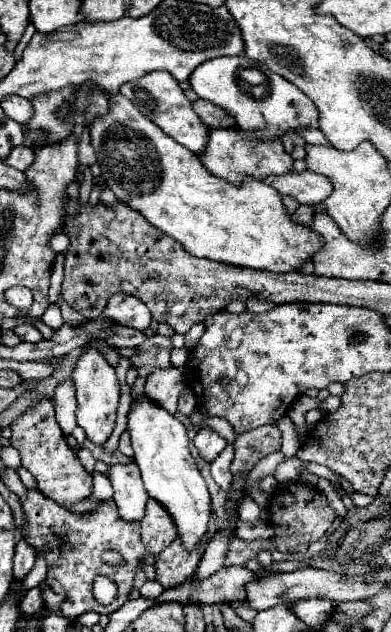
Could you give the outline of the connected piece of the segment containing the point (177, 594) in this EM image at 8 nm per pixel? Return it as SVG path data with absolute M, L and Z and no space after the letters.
M222 567L216 575L202 581L186 581L174 589L166 589L158 603L164 601L180 601L196 599L196 603L224 603L224 601L244 601L246 599L246 583L254 581L254 573L246 567Z

